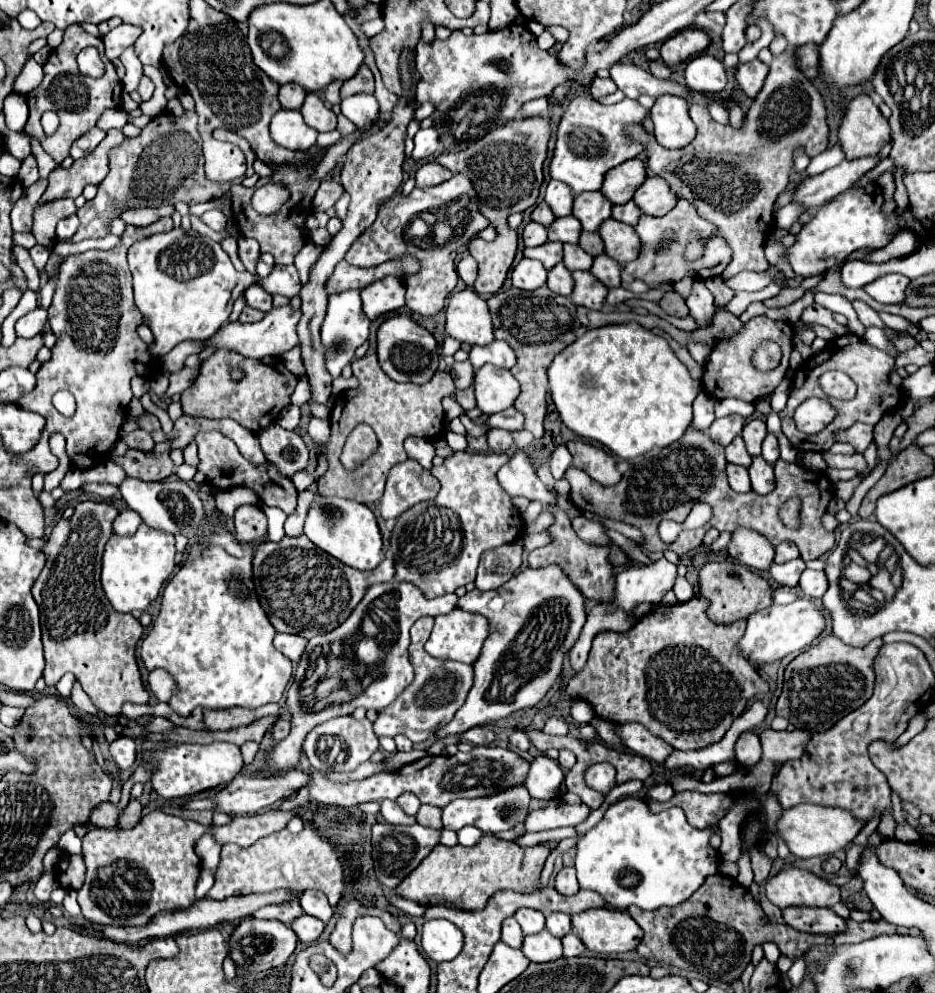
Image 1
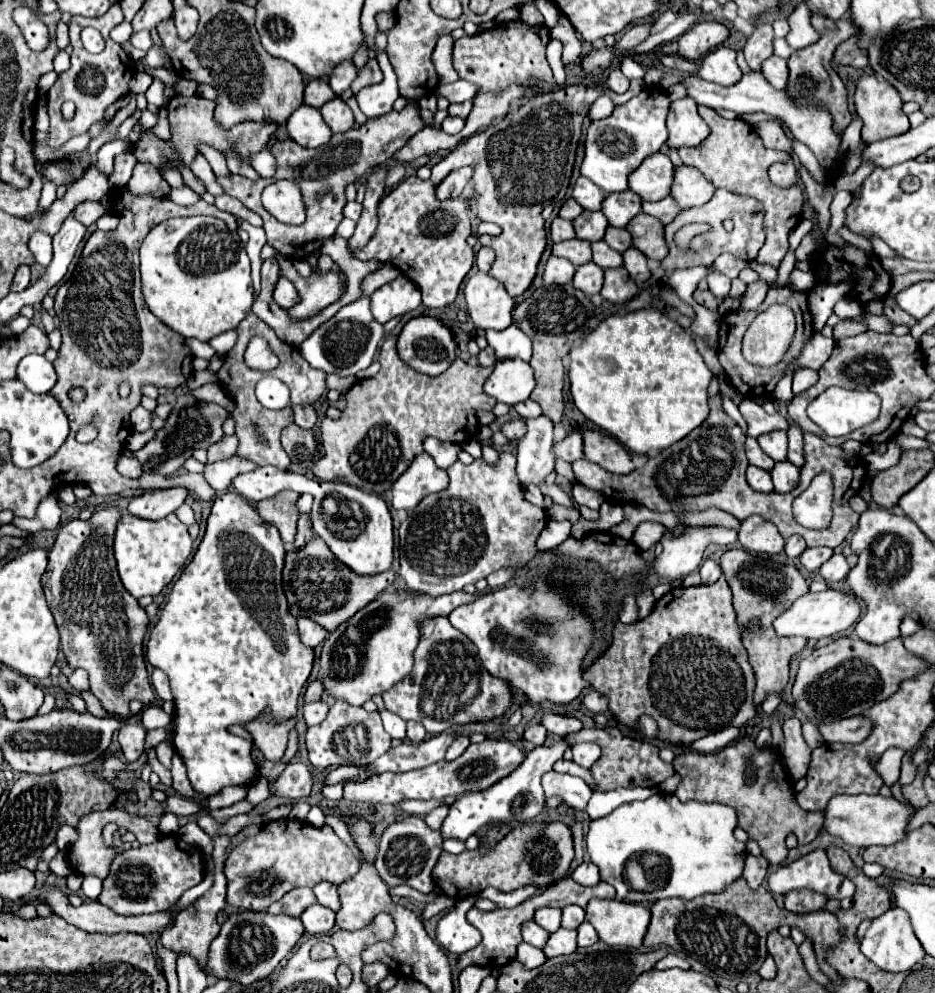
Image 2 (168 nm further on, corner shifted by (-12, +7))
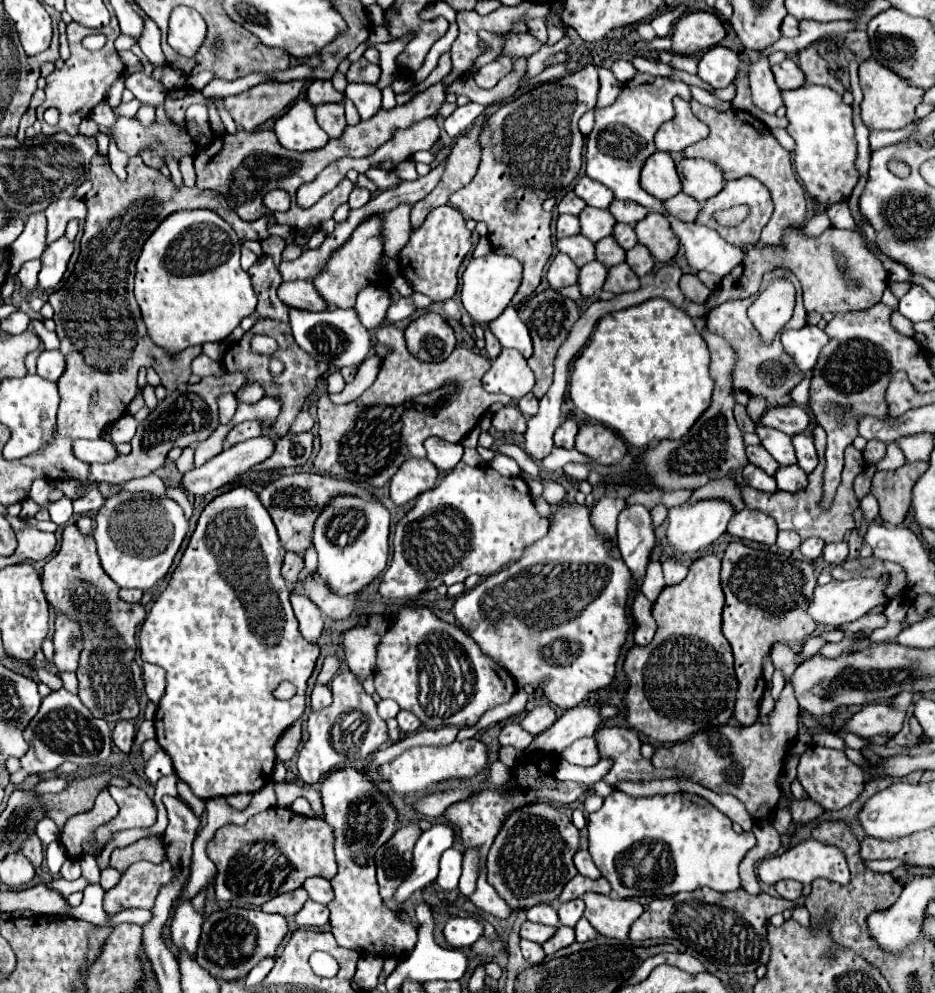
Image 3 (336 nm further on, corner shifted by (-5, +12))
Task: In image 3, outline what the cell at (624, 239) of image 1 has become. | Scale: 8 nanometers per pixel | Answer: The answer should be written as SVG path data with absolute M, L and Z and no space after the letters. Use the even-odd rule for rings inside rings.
M648 213L642 221L636 223L638 243L648 247L652 257L660 263L668 263L678 251L678 239L668 225L668 219L662 213Z

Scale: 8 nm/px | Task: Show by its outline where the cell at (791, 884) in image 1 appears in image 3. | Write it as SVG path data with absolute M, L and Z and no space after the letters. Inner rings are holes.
M806 839L806 841L790 847L788 851L784 851L782 855L764 859L758 867L758 877L766 885L776 885L778 881L784 881L784 879L794 879L794 881L800 881L800 883L812 883L820 877L828 879L828 881L834 881L834 883L840 883L840 885L848 885L850 871L848 871L846 859L844 859L840 849L836 849L832 845L818 843L816 839Z

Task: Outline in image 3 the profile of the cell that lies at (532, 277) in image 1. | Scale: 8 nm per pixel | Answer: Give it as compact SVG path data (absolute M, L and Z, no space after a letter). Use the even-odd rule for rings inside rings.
M558 253L548 269L546 279L548 279L550 287L554 287L554 289L574 285L578 281L578 267L572 263L572 259L568 255Z

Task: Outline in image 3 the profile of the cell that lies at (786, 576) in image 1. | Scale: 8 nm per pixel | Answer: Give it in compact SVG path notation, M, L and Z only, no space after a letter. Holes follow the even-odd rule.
M816 537L806 539L806 541L802 541L802 545L800 545L800 553L802 553L808 561L818 559L818 557L822 555L822 549L824 549L824 541L822 541L822 539L816 539Z

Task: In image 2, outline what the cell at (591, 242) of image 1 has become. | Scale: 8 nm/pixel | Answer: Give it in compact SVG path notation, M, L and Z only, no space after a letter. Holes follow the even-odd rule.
M609 228L603 240L607 240L607 244L617 252L625 252L625 250L633 248L631 234L625 228Z

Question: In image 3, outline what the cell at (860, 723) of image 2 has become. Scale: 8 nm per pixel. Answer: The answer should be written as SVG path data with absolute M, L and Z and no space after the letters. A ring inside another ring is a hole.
M900 693L892 699L892 705L884 703L870 703L854 713L838 731L840 733L854 733L858 737L874 737L874 735L896 735L902 729L906 709L912 703L914 693Z

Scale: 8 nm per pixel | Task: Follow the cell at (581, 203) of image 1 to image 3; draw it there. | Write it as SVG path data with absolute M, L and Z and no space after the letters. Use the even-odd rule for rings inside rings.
M614 199L608 211L614 215L616 221L630 223L630 225L636 225L640 219L648 215L648 209L644 209L642 205L636 205L636 201L620 201L620 199Z

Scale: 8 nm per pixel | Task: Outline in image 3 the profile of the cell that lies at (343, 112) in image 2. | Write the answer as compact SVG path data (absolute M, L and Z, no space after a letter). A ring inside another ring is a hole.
M342 103L316 105L316 121L330 137L340 137L346 127L344 105Z

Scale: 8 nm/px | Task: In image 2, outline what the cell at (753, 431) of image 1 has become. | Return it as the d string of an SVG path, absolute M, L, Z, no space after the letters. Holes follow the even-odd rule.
M775 430L771 434L761 434L757 438L757 442L763 448L763 452L769 454L775 462L785 462L787 460L787 432Z

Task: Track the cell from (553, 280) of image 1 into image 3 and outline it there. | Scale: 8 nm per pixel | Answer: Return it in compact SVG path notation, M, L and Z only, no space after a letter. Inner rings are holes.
M592 261L584 267L580 267L580 275L578 275L578 287L580 293L584 297L592 297L602 289L602 283L606 279L608 269L600 263L600 261Z

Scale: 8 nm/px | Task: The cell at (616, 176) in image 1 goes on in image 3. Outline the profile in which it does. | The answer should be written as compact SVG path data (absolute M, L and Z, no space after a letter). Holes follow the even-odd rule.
M656 151L652 157L648 157L640 173L640 187L662 201L674 197L682 189L670 153Z

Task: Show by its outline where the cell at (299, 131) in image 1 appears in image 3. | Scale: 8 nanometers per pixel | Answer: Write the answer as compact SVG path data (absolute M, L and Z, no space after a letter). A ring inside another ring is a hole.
M298 99L292 107L286 109L282 117L276 119L274 133L282 147L294 151L318 149L324 147L330 139L316 123L314 107L306 99Z

